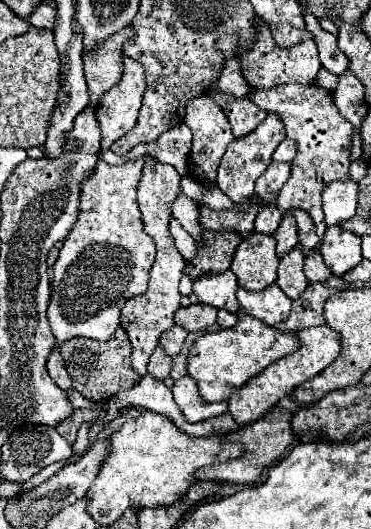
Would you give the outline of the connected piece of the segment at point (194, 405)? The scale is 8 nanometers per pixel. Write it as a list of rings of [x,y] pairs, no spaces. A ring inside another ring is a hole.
[[[188,375],[180,377],[174,387],[174,401],[180,407],[180,411],[184,413],[188,423],[196,423],[196,421],[204,421],[210,417],[216,417],[220,413],[226,413],[226,401],[220,403],[206,403],[200,399],[198,391],[196,391],[196,381]]]

